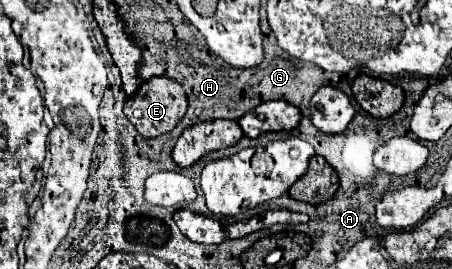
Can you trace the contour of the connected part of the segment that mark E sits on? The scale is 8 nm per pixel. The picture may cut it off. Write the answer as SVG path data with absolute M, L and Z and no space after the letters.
M158 76L158 78L146 80L138 88L138 94L134 98L126 100L124 114L132 122L132 126L138 130L140 136L156 138L156 136L162 136L162 134L170 132L184 118L186 108L188 108L188 96L182 88L182 84L178 84L178 82L174 82L166 76Z

